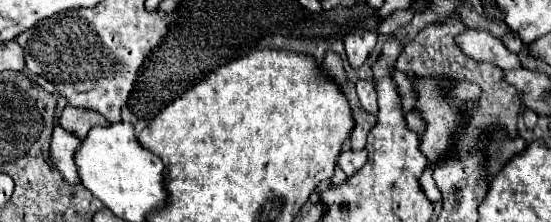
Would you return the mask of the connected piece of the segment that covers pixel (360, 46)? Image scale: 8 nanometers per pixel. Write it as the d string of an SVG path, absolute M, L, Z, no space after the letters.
M353 29L351 33L345 35L343 43L345 43L345 51L347 51L351 67L359 69L365 63L365 59L369 57L369 53L373 51L373 47L377 43L377 33L367 31L367 29Z

